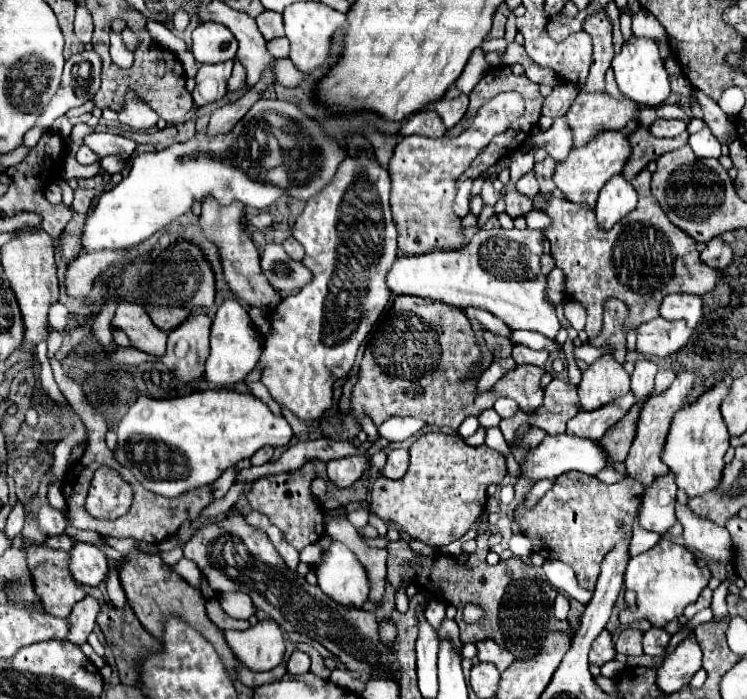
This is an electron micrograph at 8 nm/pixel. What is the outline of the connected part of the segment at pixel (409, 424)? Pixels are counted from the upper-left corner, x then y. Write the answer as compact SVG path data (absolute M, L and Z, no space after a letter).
M394 417L394 419L384 421L378 427L378 433L380 433L380 437L384 437L388 441L398 443L398 441L404 441L404 439L416 435L418 431L422 431L426 427L428 427L428 423L420 421L420 419L400 419L400 417Z

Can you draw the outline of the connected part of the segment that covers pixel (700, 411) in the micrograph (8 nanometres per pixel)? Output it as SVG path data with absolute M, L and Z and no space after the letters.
M722 379L716 381L714 387L706 393L702 393L694 403L684 405L680 411L676 411L666 445L662 451L662 461L670 467L670 471L676 475L676 485L688 493L688 497L702 495L718 485L718 479L722 477L724 469L724 456L728 445L728 429L720 415L720 403L728 395L730 385Z

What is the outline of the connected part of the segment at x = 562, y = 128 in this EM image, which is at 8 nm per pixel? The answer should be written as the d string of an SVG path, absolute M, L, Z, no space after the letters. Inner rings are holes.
M562 117L554 119L554 125L550 131L546 133L538 133L530 137L532 145L536 147L544 147L546 153L556 161L562 163L566 159L566 155L572 149L572 141L570 141L570 129L566 129L566 123L562 121Z

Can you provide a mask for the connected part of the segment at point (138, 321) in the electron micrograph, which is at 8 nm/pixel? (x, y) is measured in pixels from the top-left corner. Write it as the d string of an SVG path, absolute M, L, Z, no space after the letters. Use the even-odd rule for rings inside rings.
M118 303L116 315L112 319L114 329L122 329L132 345L150 355L162 355L166 351L166 333L158 327L152 329L152 319L142 305Z

